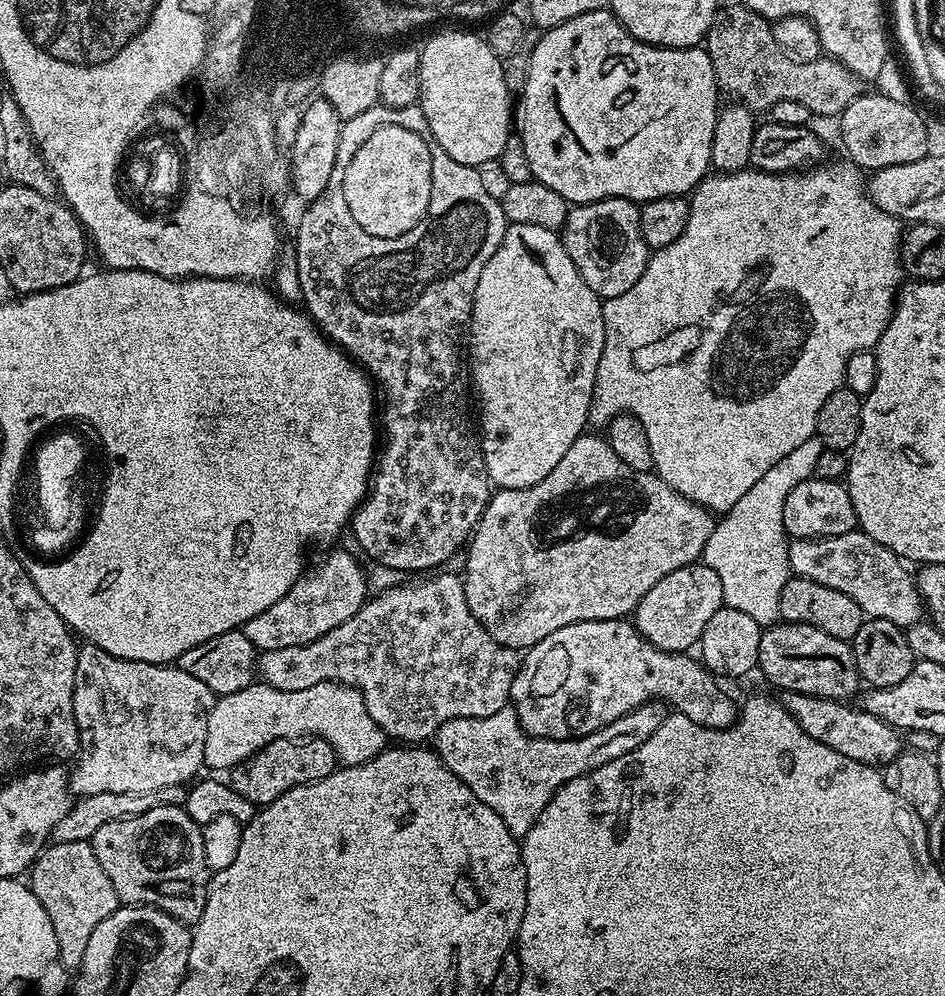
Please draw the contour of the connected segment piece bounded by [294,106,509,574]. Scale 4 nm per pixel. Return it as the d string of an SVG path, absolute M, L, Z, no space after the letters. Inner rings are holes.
M377 106L343 121L338 158L334 158L330 182L326 182L326 190L305 208L308 209L301 214L296 228L294 251L303 307L316 327L362 366L382 393L382 455L375 461L366 498L352 513L350 533L357 546L369 556L369 561L402 574L424 574L439 569L444 566L439 564L446 563L459 548L461 551L490 499L484 451L480 448L473 409L472 412L468 409L470 392L464 389L464 380L460 377L460 343L463 340L465 343L466 329L472 319L478 278L482 278L486 262L490 262L494 250L498 250L509 226L508 219L500 201L486 194L477 169L454 162L454 158L438 146L419 106ZM374 120L394 120L418 128L412 134L422 136L418 138L420 142L430 142L426 150L432 146L434 152L434 182L428 188L422 214L418 214L414 224L406 230L388 236L374 232L376 228L372 224L362 224L340 196L340 178L348 176L348 172L342 170L352 168L358 156L358 130L364 130L364 124L374 124Z

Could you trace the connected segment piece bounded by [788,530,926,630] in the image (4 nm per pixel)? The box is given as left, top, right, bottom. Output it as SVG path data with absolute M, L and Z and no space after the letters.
M857 530L821 540L793 539L788 545L788 566L792 576L822 582L822 586L830 586L830 590L842 590L842 594L858 602L865 617L873 620L894 622L900 629L907 630L911 624L921 623L925 615L913 573L904 569L907 568L905 561L865 532Z

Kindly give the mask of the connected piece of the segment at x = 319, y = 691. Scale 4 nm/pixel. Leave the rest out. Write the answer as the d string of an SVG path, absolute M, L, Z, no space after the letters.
M336 680L318 682L307 690L279 692L269 684L254 682L249 688L226 694L215 701L206 728L204 764L231 770L271 740L319 738L334 750L341 765L365 764L386 747L384 731L373 709L357 688Z

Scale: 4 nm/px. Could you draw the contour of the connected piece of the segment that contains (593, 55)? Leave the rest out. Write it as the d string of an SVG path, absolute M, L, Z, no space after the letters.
M603 8L590 14L578 14L562 26L554 26L543 33L530 58L530 72L526 86L518 100L518 143L526 150L530 170L539 184L550 186L554 194L562 194L569 205L593 204L596 200L611 200L613 196L633 202L643 202L667 196L684 196L709 175L712 162L712 139L718 119L718 85L714 66L703 47L660 48L634 38L622 26L622 22L611 10Z

